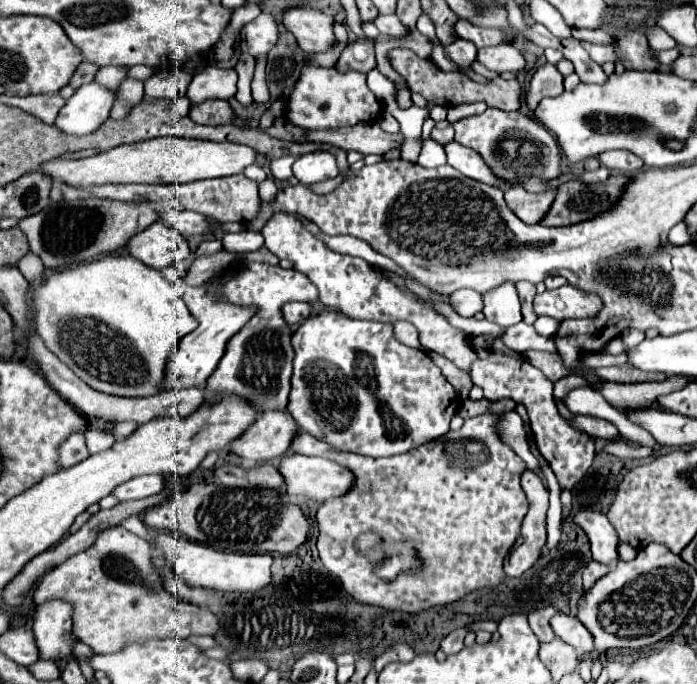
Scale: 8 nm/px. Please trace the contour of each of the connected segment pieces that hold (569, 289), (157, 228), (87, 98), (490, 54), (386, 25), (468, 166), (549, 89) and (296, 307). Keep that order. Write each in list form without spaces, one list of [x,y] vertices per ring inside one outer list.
[[[564,284],[562,288],[538,294],[534,298],[534,310],[538,316],[550,316],[558,322],[568,318],[596,318],[602,310],[602,298],[594,292]]]
[[[160,220],[134,234],[126,248],[134,258],[158,270],[164,270],[172,262],[186,260],[190,256],[188,242],[174,228],[168,228]]]
[[[98,82],[84,84],[60,110],[54,124],[70,136],[92,134],[110,116],[114,98],[114,92],[100,86]]]
[[[490,46],[478,50],[478,60],[494,72],[520,72],[526,66],[522,52],[514,46]]]
[[[392,14],[391,17],[376,16],[376,18],[374,18],[374,24],[376,24],[376,28],[380,30],[380,34],[388,35],[394,38],[402,36],[406,32],[406,28],[394,14]]]
[[[450,142],[450,144],[444,146],[444,150],[446,150],[448,164],[452,168],[456,168],[460,174],[464,174],[464,176],[468,176],[472,180],[478,180],[478,182],[500,186],[502,190],[506,188],[502,182],[498,182],[498,178],[490,172],[486,162],[472,148],[466,148],[466,146],[458,144],[458,142]]]
[[[552,64],[540,66],[534,72],[534,76],[532,76],[530,90],[526,94],[526,104],[528,104],[530,110],[536,110],[538,102],[544,96],[558,96],[562,90],[564,90],[564,86],[562,86],[562,74],[558,72],[558,68],[552,66]]]
[[[288,302],[284,308],[282,308],[282,314],[284,314],[284,320],[294,326],[294,324],[300,324],[304,322],[306,318],[310,318],[312,314],[312,306],[306,304],[306,302]]]

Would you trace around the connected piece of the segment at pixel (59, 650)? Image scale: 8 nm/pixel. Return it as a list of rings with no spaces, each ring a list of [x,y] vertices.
[[[52,600],[36,606],[32,626],[40,660],[62,660],[72,656],[72,608],[62,600]]]

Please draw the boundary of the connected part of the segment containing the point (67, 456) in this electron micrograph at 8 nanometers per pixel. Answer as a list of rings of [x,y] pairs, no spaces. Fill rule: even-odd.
[[[74,432],[58,448],[58,464],[60,464],[60,468],[70,468],[70,466],[86,460],[88,456],[90,454],[88,454],[88,448],[86,448],[84,432]]]

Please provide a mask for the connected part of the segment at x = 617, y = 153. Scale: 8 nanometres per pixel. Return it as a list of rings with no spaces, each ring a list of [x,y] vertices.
[[[614,150],[614,152],[604,152],[602,158],[598,158],[602,166],[606,166],[608,170],[614,172],[622,172],[622,174],[636,174],[638,170],[644,168],[642,160],[626,150]]]

